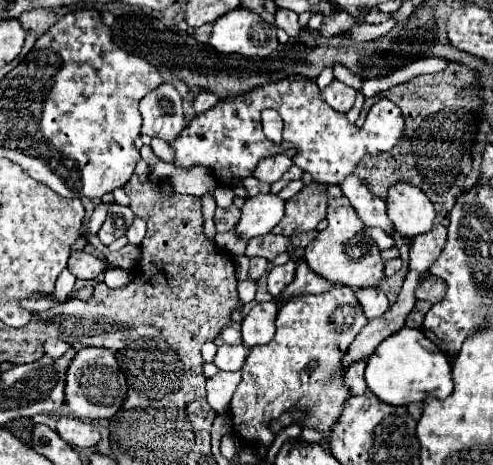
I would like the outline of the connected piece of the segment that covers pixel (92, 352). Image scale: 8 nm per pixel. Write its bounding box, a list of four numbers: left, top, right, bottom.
[65,347,127,419]

